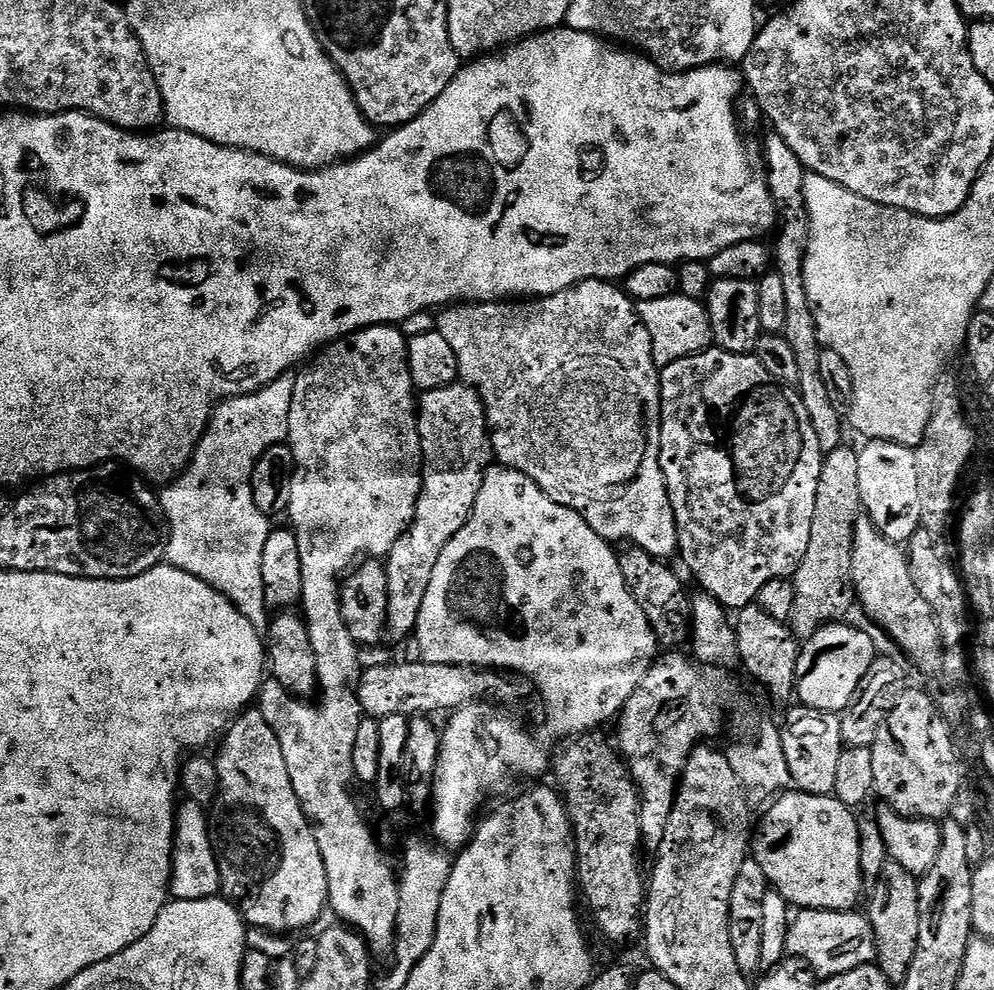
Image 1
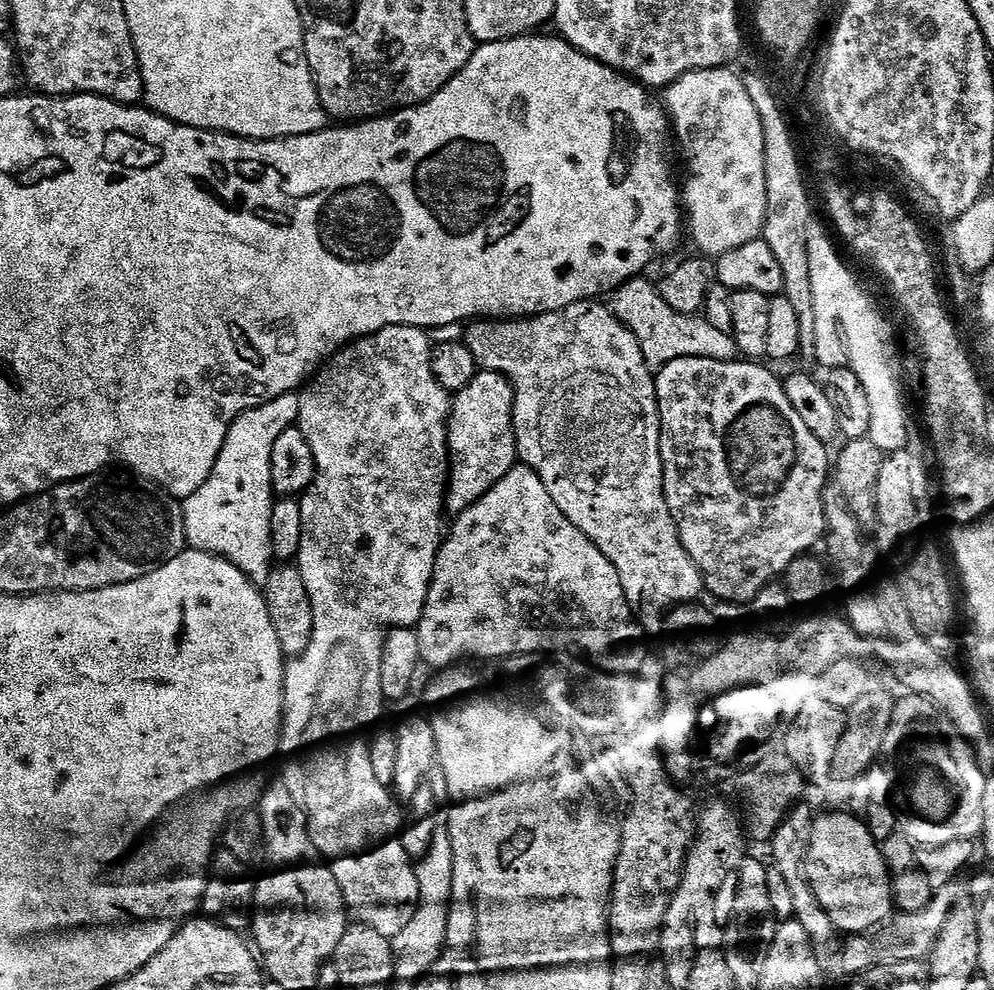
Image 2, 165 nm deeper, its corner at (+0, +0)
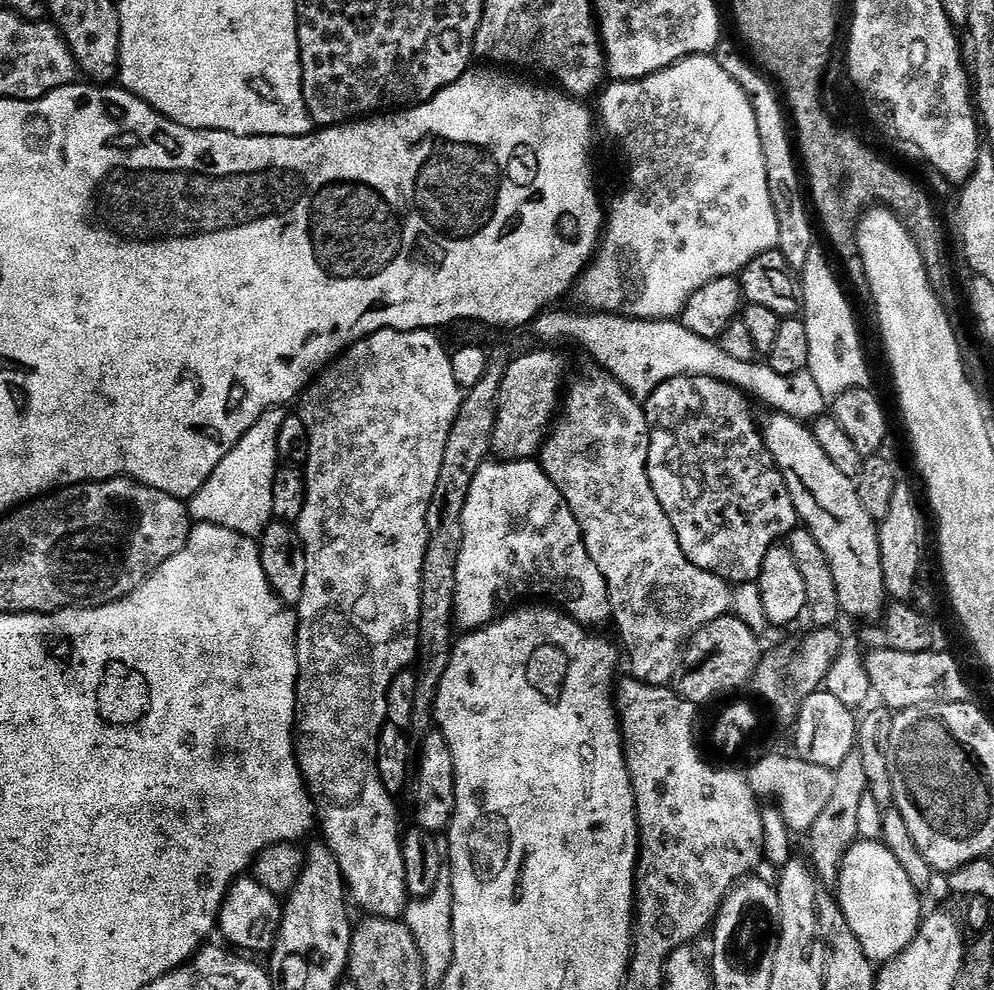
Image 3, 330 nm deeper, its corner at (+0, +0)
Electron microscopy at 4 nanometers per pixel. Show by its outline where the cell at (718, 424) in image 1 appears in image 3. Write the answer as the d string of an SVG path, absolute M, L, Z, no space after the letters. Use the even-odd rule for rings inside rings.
M679 376L678 378L670 378L666 382L662 382L662 386L658 386L658 390L654 390L654 394L648 397L646 401L648 433L650 434L650 450L648 451L650 486L654 490L658 502L662 502L662 510L666 510L666 514L676 531L678 542L682 546L682 550L689 562L702 570L714 573L715 576L721 576L733 586L748 584L751 580L752 583L759 581L762 562L766 558L766 554L770 549L777 547L778 542L783 541L798 524L796 507L792 501L790 490L786 486L786 482L782 478L782 474L778 470L771 452L766 446L761 425L758 423L758 420L756 424L755 418L752 417L752 408L748 403L750 403L749 397L736 388L735 385L728 384L725 380L715 380L712 376Z

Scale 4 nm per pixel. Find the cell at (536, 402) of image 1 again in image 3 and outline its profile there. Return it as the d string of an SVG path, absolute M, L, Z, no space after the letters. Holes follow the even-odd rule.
M597 371L577 384L567 385L562 411L538 453L538 463L550 482L558 486L562 498L566 498L578 526L584 532L590 556L606 578L608 600L612 603L611 619L616 620L616 628L620 631L619 643L627 659L628 656L632 659L631 675L647 684L668 686L681 671L689 638L714 618L727 616L733 611L734 588L721 576L694 566L686 558L674 526L666 510L662 510L662 502L658 502L650 486L650 434L645 405L631 396L608 372Z

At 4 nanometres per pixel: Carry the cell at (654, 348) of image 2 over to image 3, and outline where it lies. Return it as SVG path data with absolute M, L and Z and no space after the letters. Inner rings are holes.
M545 310L532 319L530 331L540 340L552 340L555 336L569 336L572 340L584 344L585 348L601 363L599 364L609 375L612 375L618 383L627 389L631 396L644 402L648 397L662 386L670 378L679 376L712 376L715 380L725 380L728 384L735 385L736 388L746 393L749 397L761 400L764 404L772 407L773 413L789 416L795 420L805 422L815 422L826 412L826 398L819 388L818 382L812 377L811 372L805 370L793 376L783 376L778 374L766 362L756 360L743 360L734 358L731 354L726 354L722 350L719 342L707 340L706 338L686 330L686 326L681 324L679 319L671 320L636 320L633 316L621 316L614 312L593 312L591 310L576 310L580 312L552 312L556 310Z

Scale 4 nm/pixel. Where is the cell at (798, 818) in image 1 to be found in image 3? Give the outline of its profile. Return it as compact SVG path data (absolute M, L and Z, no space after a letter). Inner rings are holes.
M857 840L840 867L840 876L834 885L834 895L840 902L842 914L846 914L846 922L850 922L850 930L862 942L862 950L866 950L866 958L883 966L890 960L898 958L914 942L914 938L920 932L921 893L914 890L910 878L906 878L906 870L898 863L898 858L890 854L890 850L880 840Z

